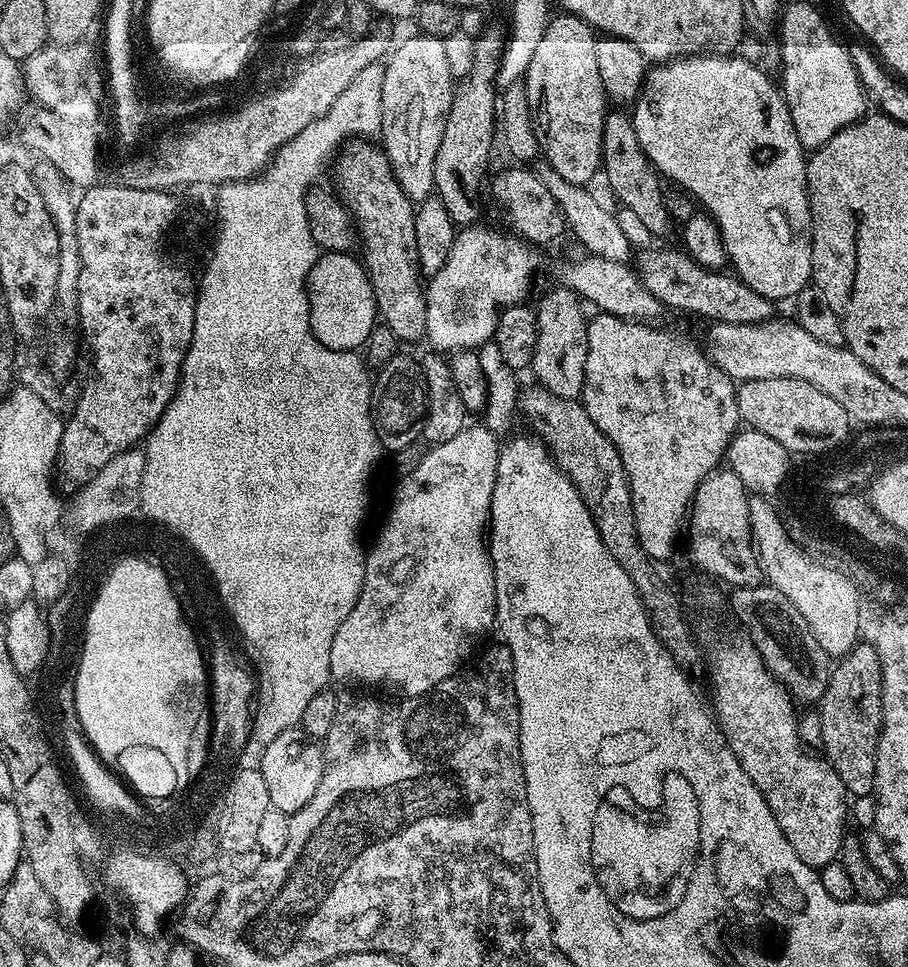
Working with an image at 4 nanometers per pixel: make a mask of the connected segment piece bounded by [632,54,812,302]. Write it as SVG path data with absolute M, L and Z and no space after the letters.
M714 54L714 71L711 75L716 80L716 88L710 86L710 92L702 90L702 104L700 104L700 116L694 120L694 128L660 128L666 124L654 124L654 122L644 122L644 118L632 120L634 134L638 134L638 142L646 154L646 158L656 171L660 173L665 181L671 182L679 191L687 193L703 211L711 216L712 221L718 226L722 234L722 242L726 246L731 267L735 275L750 290L765 296L767 300L779 302L779 300L791 301L802 291L804 287L800 280L809 280L812 278L812 215L808 205L808 183L806 182L806 150L800 144L798 134L794 130L794 122L790 118L788 104L784 100L784 93L778 87L777 81L772 80L756 64L751 64L748 60L743 60L737 54Z

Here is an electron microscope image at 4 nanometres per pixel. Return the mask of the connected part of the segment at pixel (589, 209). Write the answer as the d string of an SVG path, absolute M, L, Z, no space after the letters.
M538 158L531 163L531 170L534 178L550 190L554 200L558 202L560 212L564 216L565 227L569 233L586 248L589 255L609 259L611 261L622 261L627 263L634 254L630 246L630 240L618 222L617 218L610 212L606 203L613 201L613 187L607 181L603 181L599 186L585 186L566 182L552 166L548 160Z

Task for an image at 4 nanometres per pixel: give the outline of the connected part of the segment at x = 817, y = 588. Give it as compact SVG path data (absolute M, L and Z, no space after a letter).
M753 495L747 504L749 529L754 530L756 539L760 543L760 551L763 552L763 565L767 573L772 577L779 588L795 600L796 610L802 610L806 614L806 624L810 632L818 642L822 642L822 650L827 657L834 660L843 659L858 644L856 632L856 596L850 583L836 572L822 570L808 562L802 554L796 551L787 537L781 531L776 516L767 504L761 503Z

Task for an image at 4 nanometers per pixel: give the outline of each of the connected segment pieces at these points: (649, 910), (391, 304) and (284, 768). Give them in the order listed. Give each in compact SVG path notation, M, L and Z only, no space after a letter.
M673 775L663 785L662 792L663 795L672 796L672 816L666 817L661 824L647 824L646 821L615 808L612 802L601 804L598 814L594 814L594 830L590 838L592 869L608 899L622 915L629 916L631 920L653 920L677 908L692 880L700 854L700 811L691 784L686 778Z
M356 138L351 142L345 143L341 147L340 151L336 153L334 157L334 168L336 164L336 187L334 192L339 197L341 203L344 204L344 208L348 211L352 217L352 222L355 227L355 231L358 233L359 247L364 247L364 256L362 255L362 263L365 268L368 269L368 275L372 277L372 289L376 291L376 310L379 319L382 324L388 327L396 335L400 342L406 342L406 340L421 340L423 341L426 336L426 302L428 301L426 295L425 285L422 283L422 273L420 270L420 263L418 262L418 238L414 238L414 222L416 221L416 208L414 207L414 201L407 196L402 190L402 186L398 186L398 178L394 178L394 170L390 166L388 161L388 155L384 153L383 147L377 146L376 148L364 138Z
M303 728L295 733L284 733L284 736L276 737L263 745L258 759L260 773L262 778L266 778L266 791L270 794L270 802L275 811L291 814L302 810L302 806L314 798L318 782L322 782L324 749L311 736L306 735Z

